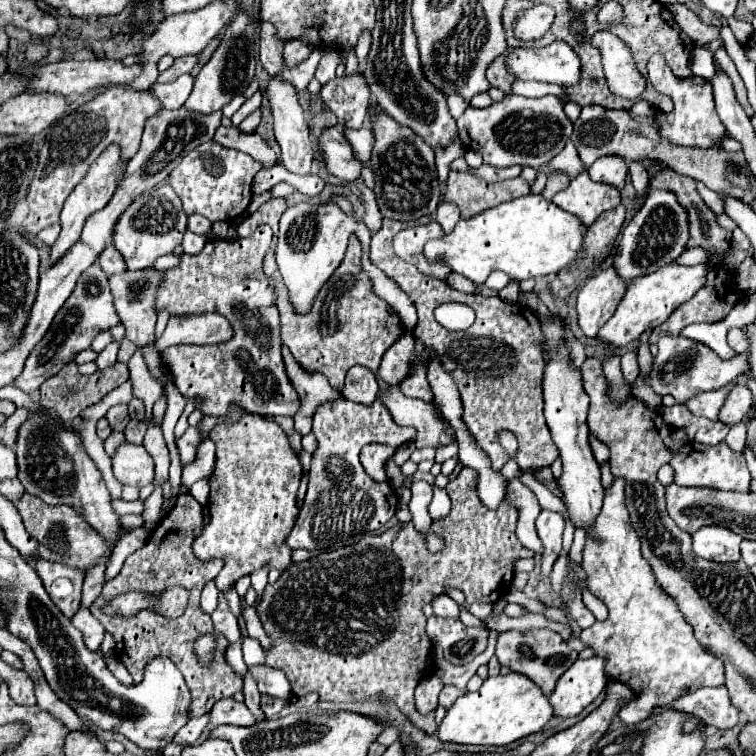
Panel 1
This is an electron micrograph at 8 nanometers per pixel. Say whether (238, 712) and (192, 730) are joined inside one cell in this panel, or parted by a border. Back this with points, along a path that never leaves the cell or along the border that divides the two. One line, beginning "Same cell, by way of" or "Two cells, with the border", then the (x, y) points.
Two cells, with the border (189, 746), (190, 744), (193, 744), (200, 738), (204, 729), (208, 726), (211, 717), (210, 712)

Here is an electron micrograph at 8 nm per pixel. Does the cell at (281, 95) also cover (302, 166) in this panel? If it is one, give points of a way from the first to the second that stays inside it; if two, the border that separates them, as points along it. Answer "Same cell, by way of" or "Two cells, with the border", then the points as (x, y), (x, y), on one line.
Same cell, by way of (307, 161)

